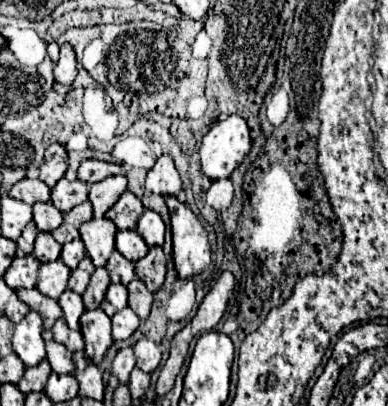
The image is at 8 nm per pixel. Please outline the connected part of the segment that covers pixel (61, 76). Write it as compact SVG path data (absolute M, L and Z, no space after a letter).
M63 44L61 46L61 58L53 70L55 80L61 84L71 84L77 76L77 60L75 60L75 52L71 48L71 44Z

